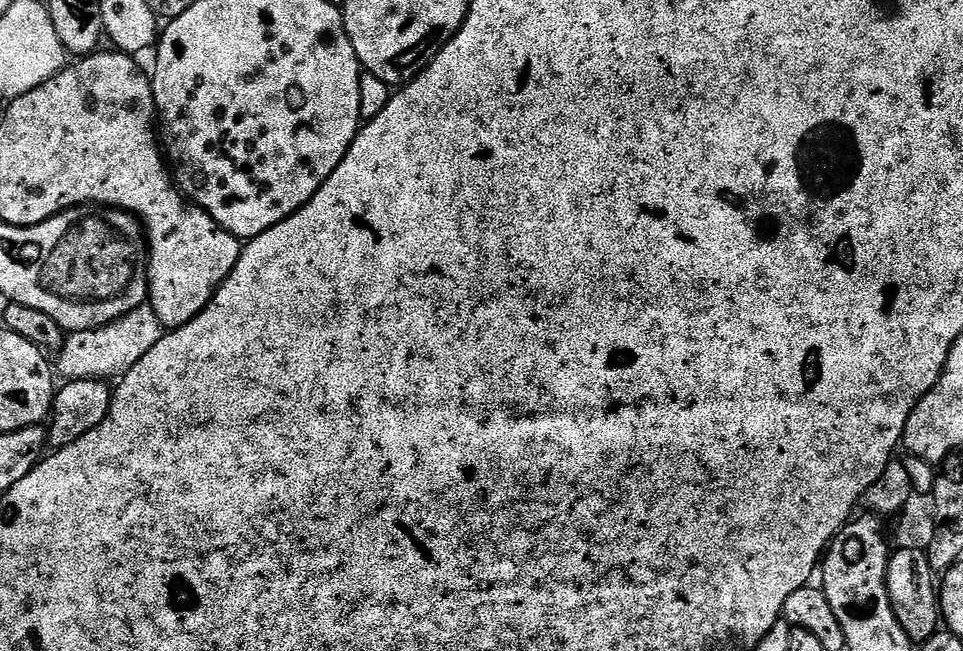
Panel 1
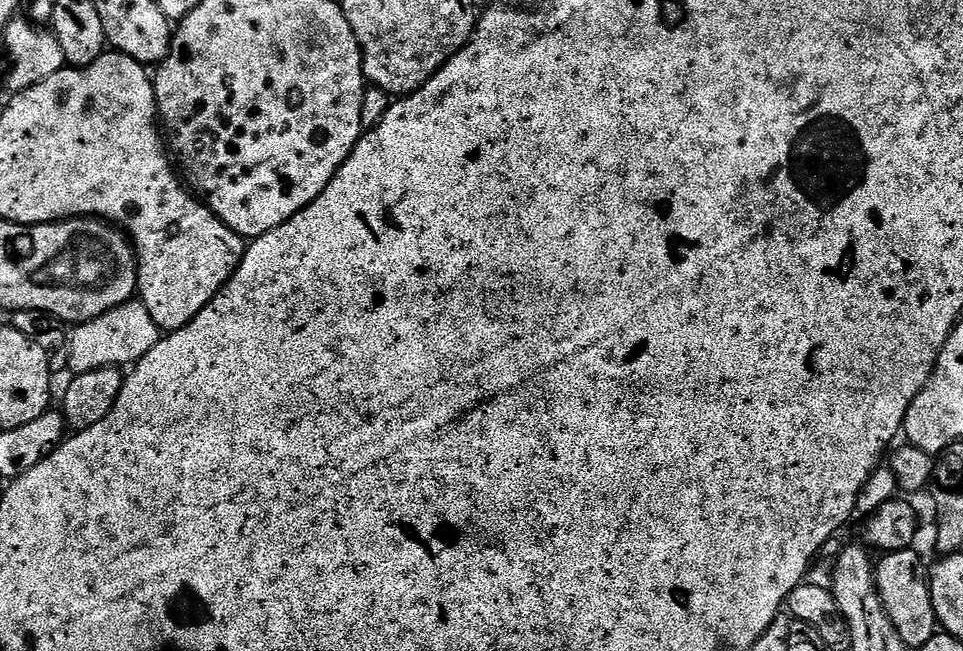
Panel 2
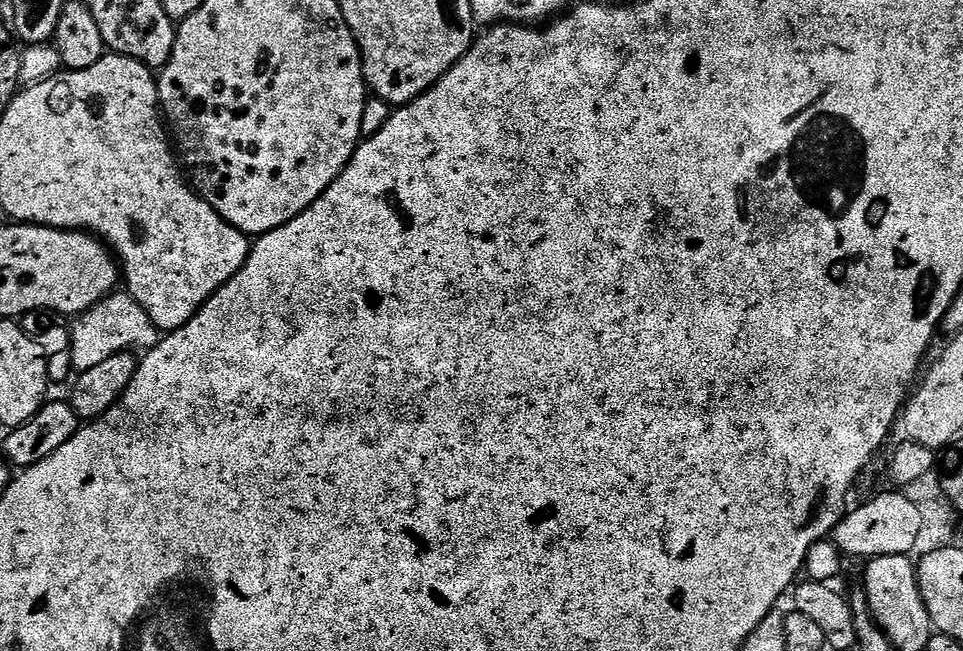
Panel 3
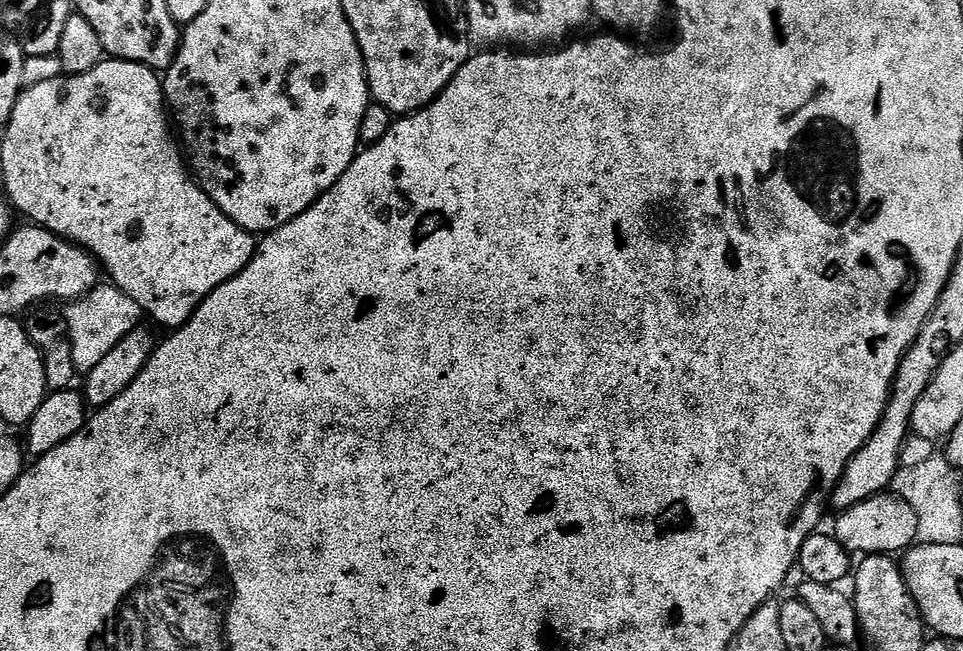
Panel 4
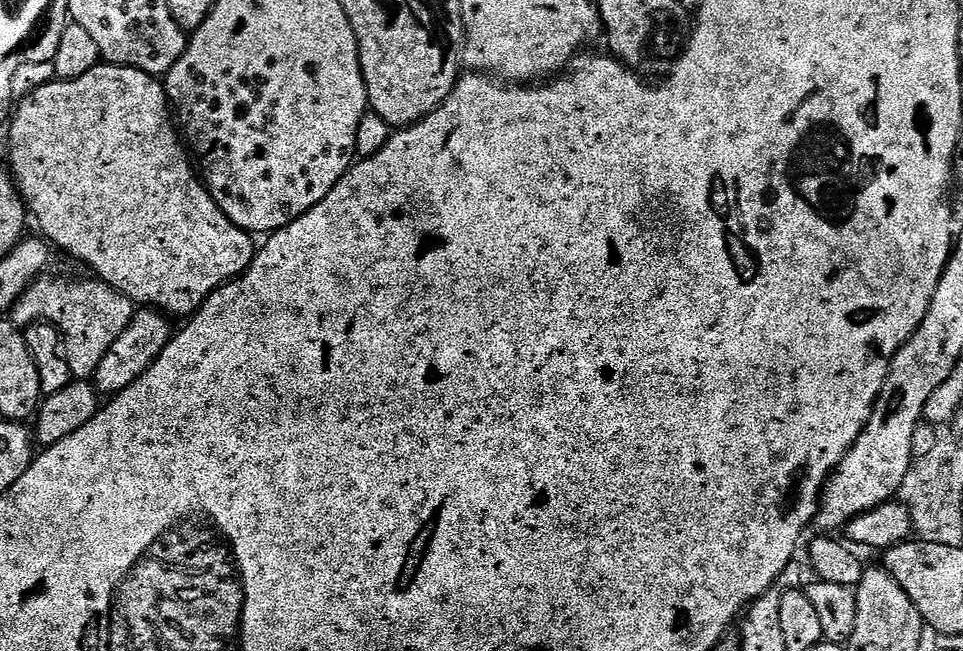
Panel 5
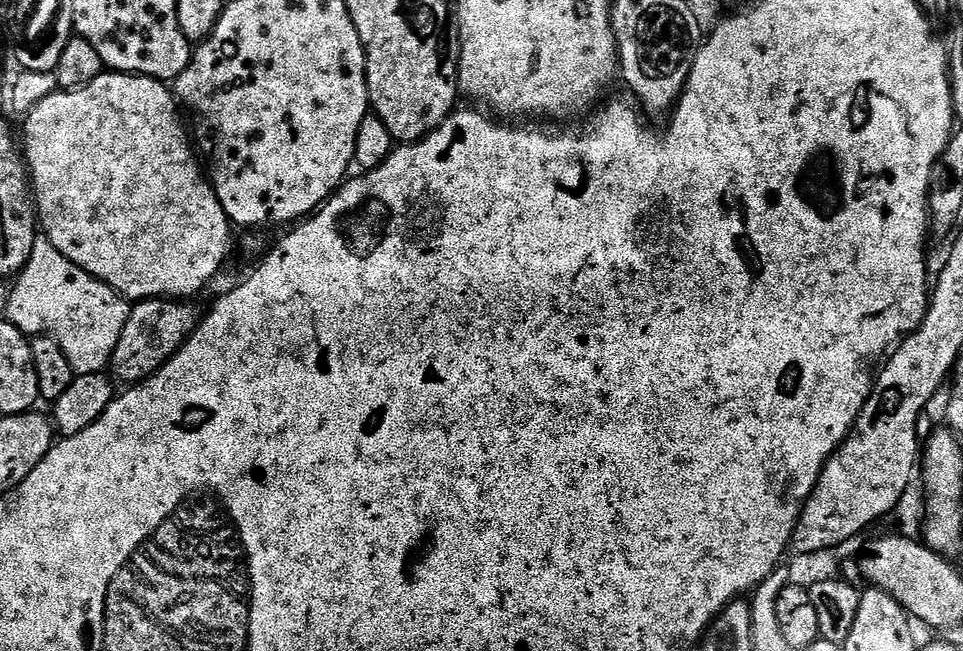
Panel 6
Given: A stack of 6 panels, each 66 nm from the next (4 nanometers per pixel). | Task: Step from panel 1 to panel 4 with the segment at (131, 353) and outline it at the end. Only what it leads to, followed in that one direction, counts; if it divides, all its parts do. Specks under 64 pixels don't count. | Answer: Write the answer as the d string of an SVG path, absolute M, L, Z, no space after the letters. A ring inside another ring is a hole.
M111 282L101 283L85 296L71 301L62 315L68 327L68 340L72 344L72 357L77 373L87 374L126 338L135 328L141 327L142 313L138 302Z

